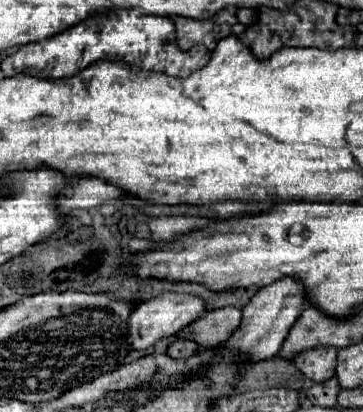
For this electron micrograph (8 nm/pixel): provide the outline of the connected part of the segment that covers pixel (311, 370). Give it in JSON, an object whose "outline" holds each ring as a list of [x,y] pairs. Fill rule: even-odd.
{"outline":[[[316,347],[294,355],[296,367],[312,381],[326,381],[336,371],[336,347]]]}

